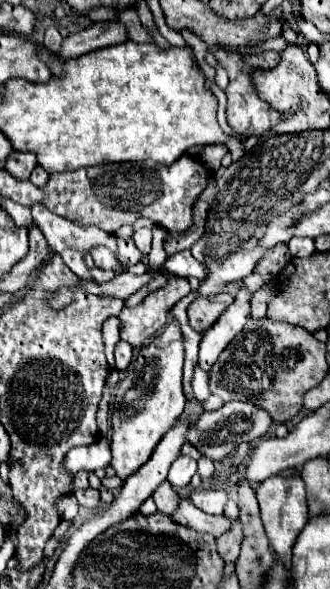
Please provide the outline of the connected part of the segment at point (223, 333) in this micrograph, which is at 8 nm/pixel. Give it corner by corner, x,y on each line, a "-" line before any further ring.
243,285
239,293
235,295
235,301
221,313
221,317
211,325
211,329
203,335
199,345
199,365
203,371
207,371
213,361
217,361
219,353
225,349
225,345
245,327
245,323
251,319
251,291

